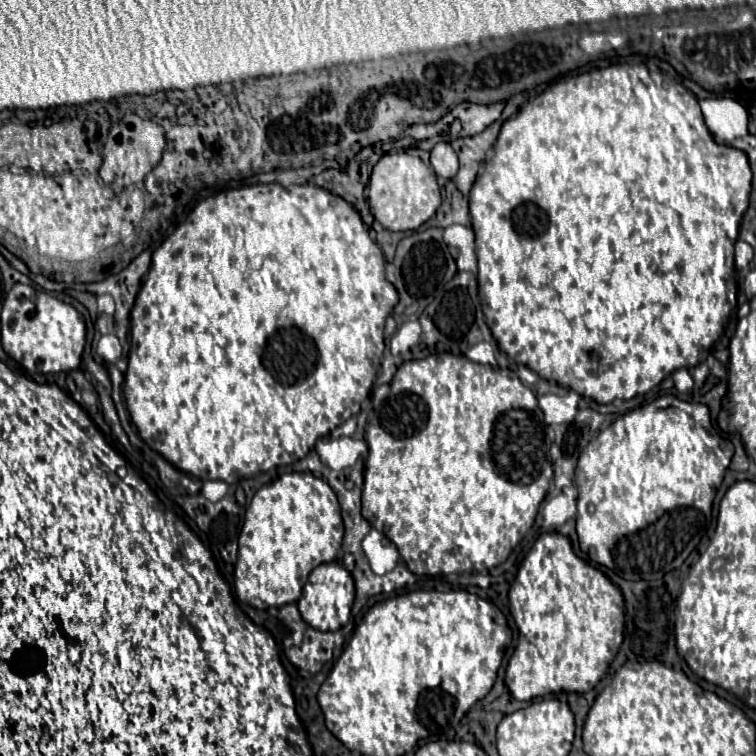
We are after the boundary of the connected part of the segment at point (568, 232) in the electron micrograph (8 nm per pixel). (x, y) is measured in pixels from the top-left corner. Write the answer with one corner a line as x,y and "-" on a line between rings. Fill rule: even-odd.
642,62
616,63
551,83
541,95
529,101
525,109
503,123
493,145
493,157
485,163
483,175
477,177
469,195
479,295
485,321
495,335
499,349
515,363
533,369
541,379
571,387
597,403
633,399
637,393
651,391
673,371
691,367
689,363
695,363
691,361
695,351
709,351
715,345
723,329
723,319
737,307
734,244
738,240
741,219
749,206
750,192
751,169
745,153
717,145
703,121
697,97
661,70
650,70

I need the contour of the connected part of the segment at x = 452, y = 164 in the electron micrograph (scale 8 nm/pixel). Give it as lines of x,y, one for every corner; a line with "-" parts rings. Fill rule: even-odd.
437,143
431,149
431,165
433,165
437,177
443,177
443,179
451,179
459,171
457,155
449,143

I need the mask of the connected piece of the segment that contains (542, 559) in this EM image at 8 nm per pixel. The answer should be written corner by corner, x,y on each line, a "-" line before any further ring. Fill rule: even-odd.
545,533
535,541
523,565
519,567
515,583
509,589
509,603
511,615
519,629
519,639
507,665
505,685
517,701
531,701
535,697
561,691
587,693
601,681
623,641
623,595
609,579
605,579
599,569
587,565
573,553
571,541
567,537
559,533

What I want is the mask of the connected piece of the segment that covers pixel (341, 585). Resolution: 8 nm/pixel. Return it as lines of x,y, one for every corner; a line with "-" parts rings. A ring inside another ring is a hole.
321,563
309,575
303,587
303,597
297,601
301,617
305,623
319,631
337,631
351,619
351,608
355,598
353,575
343,567
343,563

